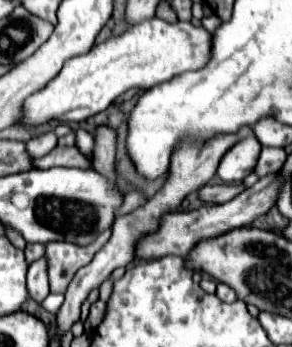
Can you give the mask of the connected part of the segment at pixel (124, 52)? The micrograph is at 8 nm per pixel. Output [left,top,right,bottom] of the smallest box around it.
[22,18,212,126]

